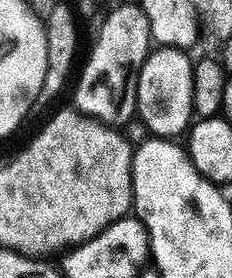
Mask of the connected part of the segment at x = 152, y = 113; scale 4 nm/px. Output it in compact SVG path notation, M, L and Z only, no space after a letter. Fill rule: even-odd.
M158 46L151 49L150 55L138 73L138 87L136 96L137 117L142 119L147 131L151 135L173 139L191 125L194 105L192 104L192 72L194 62L185 50L177 50L171 46Z

